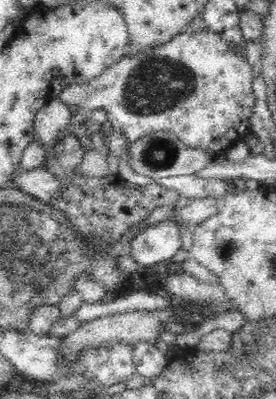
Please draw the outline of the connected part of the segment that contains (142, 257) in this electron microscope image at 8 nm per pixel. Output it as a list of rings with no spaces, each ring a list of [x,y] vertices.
[[[161,221],[132,238],[130,256],[139,265],[159,265],[169,262],[181,246],[179,225],[175,221]]]

